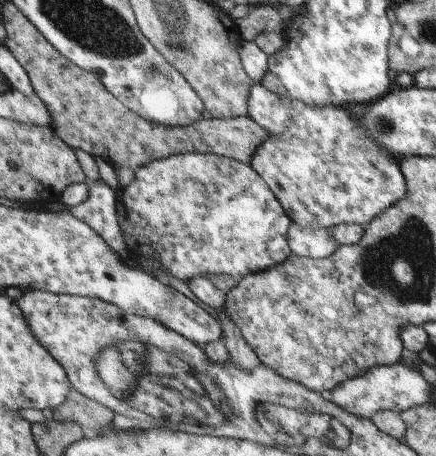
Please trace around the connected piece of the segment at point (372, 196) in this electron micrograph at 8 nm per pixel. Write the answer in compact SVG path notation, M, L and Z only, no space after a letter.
M254 82L248 96L247 117L269 133L269 137L257 147L250 163L275 193L281 207L284 207L295 225L309 229L326 229L338 224L365 226L405 198L407 187L400 160L387 147L381 147L381 143L377 143L357 121L361 119L361 115L367 113L369 104L350 104L343 107L307 105L285 99L285 95L277 95L264 84Z

